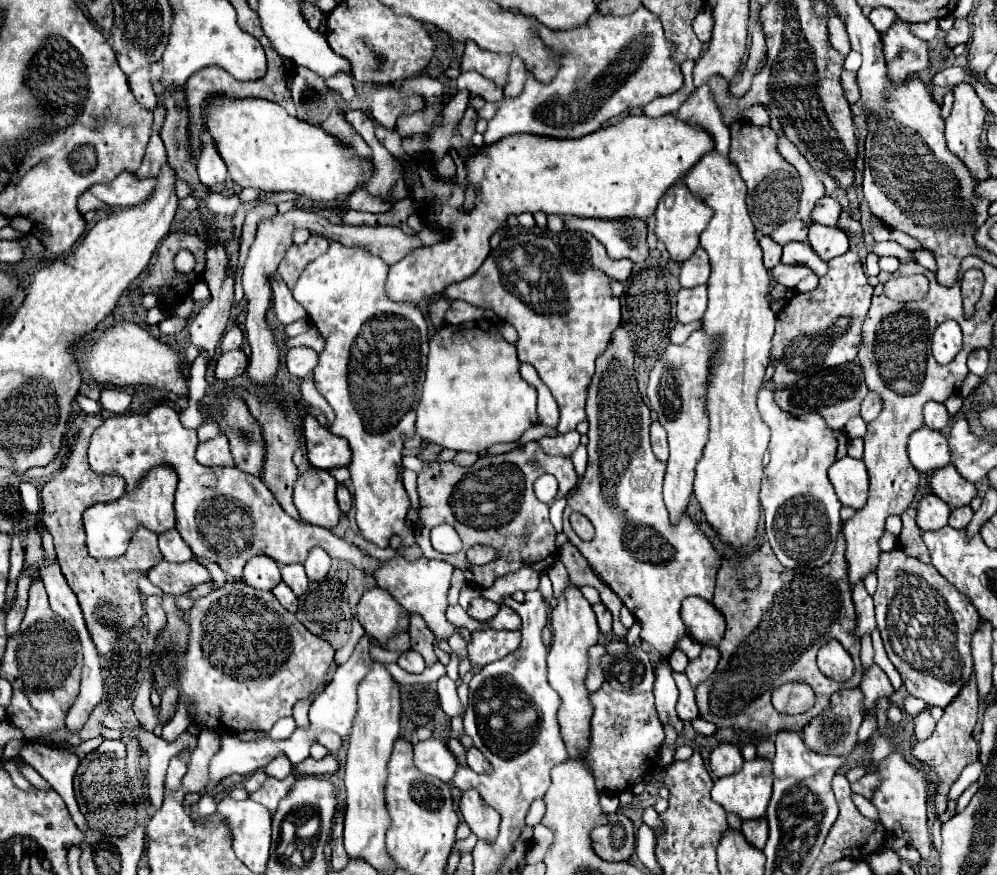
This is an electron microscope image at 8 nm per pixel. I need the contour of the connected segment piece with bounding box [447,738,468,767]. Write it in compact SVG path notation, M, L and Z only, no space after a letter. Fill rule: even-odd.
M449 738L447 740L447 744L452 753L454 753L454 755L459 759L461 765L464 767L468 767L465 756L465 748L462 746L459 740Z

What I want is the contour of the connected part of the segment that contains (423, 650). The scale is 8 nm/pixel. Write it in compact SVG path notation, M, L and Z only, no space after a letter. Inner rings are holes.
M412 615L410 619L410 649L418 651L424 661L426 661L426 667L434 665L438 659L436 659L436 653L432 649L432 643L434 643L434 635L428 631L428 627L424 625L424 619L420 615Z

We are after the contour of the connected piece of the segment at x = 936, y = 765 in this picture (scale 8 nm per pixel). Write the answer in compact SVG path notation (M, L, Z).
M972 673L972 681L968 681L968 685L964 685L964 689L960 689L958 697L952 699L952 705L944 707L944 715L942 719L936 723L934 733L924 739L918 741L912 747L912 757L916 761L920 761L926 771L932 771L934 777L930 777L930 797L934 801L934 811L936 815L942 815L946 811L946 803L948 803L948 791L952 787L952 783L960 777L960 771L968 765L978 761L978 743L972 737L972 729L976 725L976 717L978 717L978 689L976 689L976 681L974 681L974 673Z

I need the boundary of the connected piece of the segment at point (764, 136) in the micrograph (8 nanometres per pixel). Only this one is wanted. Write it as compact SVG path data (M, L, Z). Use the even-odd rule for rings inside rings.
M740 119L730 125L730 133L732 133L732 141L730 141L728 157L738 167L744 183L748 185L746 205L748 205L752 223L754 223L756 231L770 235L778 225L792 219L798 211L800 193L802 193L798 173L788 161L784 161L780 157L780 153L776 149L778 135L768 125L756 127L756 125L750 125L748 121Z

